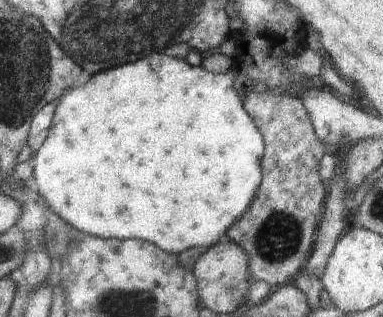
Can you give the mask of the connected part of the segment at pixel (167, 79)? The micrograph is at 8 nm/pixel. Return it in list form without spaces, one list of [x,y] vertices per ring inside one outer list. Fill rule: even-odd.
[[[151,54],[133,64],[119,66],[113,70],[102,70],[91,75],[85,84],[73,87],[67,94],[59,98],[54,110],[47,138],[41,148],[34,154],[34,177],[31,185],[60,217],[60,221],[68,222],[87,236],[106,239],[139,239],[152,242],[166,253],[179,255],[188,248],[209,248],[217,243],[219,236],[227,232],[251,204],[259,184],[261,184],[261,156],[263,156],[263,138],[257,130],[253,118],[245,110],[238,91],[235,89],[235,78],[241,74],[243,64],[234,63],[233,68],[225,74],[213,74],[203,67],[193,66],[185,59],[171,58],[167,54]],[[159,58],[161,68],[153,70],[151,60]]]

